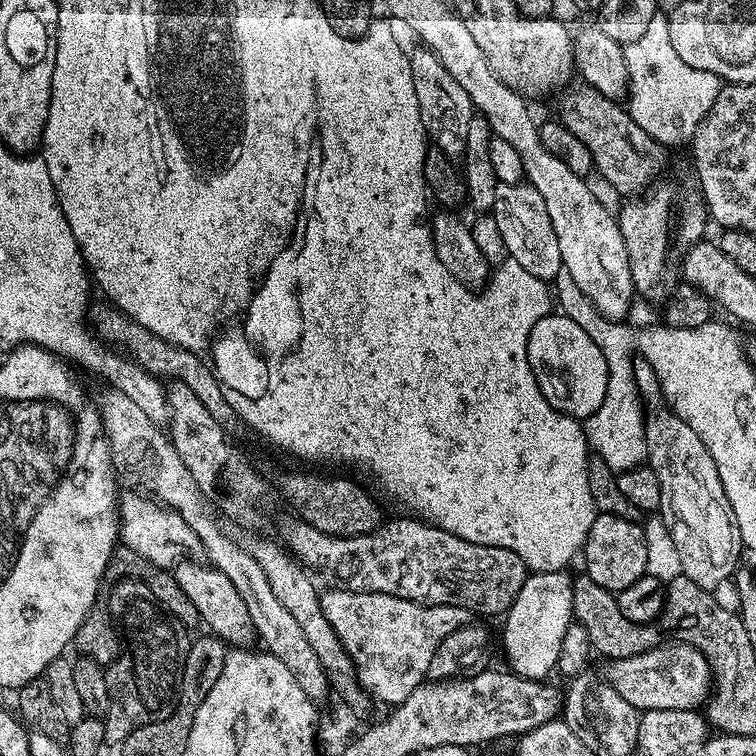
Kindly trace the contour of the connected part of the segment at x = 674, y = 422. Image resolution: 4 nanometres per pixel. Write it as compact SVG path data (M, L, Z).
M667 406L649 411L644 418L644 450L647 463L654 470L660 483L662 498L660 499L659 515L664 515L664 524L668 527L668 536L676 547L676 556L680 559L679 571L695 582L698 586L709 590L716 590L719 584L733 579L738 565L741 563L740 552L745 551L744 543L740 537L740 524L734 518L730 502L726 498L726 490L722 490L722 480L718 478L718 468L710 458L710 450L678 418L678 414Z

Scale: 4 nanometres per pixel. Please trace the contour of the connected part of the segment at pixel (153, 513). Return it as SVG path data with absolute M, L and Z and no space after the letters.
M131 490L119 497L118 511L120 514L120 535L122 544L134 550L135 554L149 559L156 567L165 570L171 569L177 563L181 554L196 554L201 551L198 538L178 513L170 508L161 506L157 501L141 494L139 491Z

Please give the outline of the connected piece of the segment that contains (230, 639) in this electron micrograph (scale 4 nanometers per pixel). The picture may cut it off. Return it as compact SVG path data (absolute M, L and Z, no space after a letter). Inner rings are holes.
M181 559L175 565L174 575L179 589L193 603L207 631L213 636L220 637L228 646L251 645L251 640L256 636L256 628L250 622L250 612L246 610L246 604L242 602L242 596L238 594L238 590L234 590L234 584L230 582L230 578L226 578L226 574L222 574L217 568L207 563L195 564L192 560L195 559Z

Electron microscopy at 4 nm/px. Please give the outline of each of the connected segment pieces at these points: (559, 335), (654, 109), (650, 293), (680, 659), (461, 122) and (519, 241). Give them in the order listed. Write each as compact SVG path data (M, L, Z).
M563 314L538 318L534 330L530 330L528 361L546 402L550 402L554 410L584 422L598 410L598 406L602 406L608 381L606 358L594 338L590 338L578 322Z
M657 14L650 26L646 26L642 38L630 42L623 49L628 76L628 113L659 144L687 145L718 98L722 87L720 77L706 70L694 70L694 66L678 58L678 50L674 50L670 42L670 26L664 14Z
M664 180L653 183L651 187L647 189L643 194L637 195L635 198L629 199L628 204L621 212L618 212L618 219L620 221L620 233L622 234L622 242L626 244L626 254L630 258L630 274L632 275L632 281L636 287L635 295L637 297L645 296L648 300L657 300L657 302L663 302L667 300L668 296L675 290L676 286L681 283L682 280L682 265L687 257L687 254L691 248L696 244L701 243L705 239L704 227L710 224L710 217L708 215L708 206L704 203L704 194L700 191L699 187L695 183L687 184L684 180Z
M665 642L658 648L651 648L648 652L643 652L630 658L621 660L608 660L608 672L606 678L630 706L637 710L649 712L650 710L696 710L707 701L713 691L712 667L708 664L708 659L703 656L692 644L683 642Z
M423 46L417 49L416 53L413 51L409 55L408 61L410 62L410 74L414 78L414 94L418 94L418 110L420 120L424 124L424 131L427 132L429 141L448 156L463 157L466 150L466 133L470 131L470 122L474 115L470 94L466 94L466 90L462 90L462 86L458 86L458 82L454 82L450 74L446 74L446 66L442 66L442 62L432 53L432 49Z
M527 182L500 184L496 189L496 201L490 216L496 219L496 232L510 259L518 262L522 270L530 270L534 278L545 282L555 281L564 263L562 250L558 250L558 234L554 234L554 226L550 223L550 214L546 214L546 202L542 194L538 194L538 190L534 190Z

